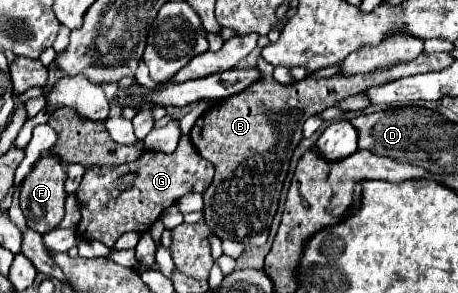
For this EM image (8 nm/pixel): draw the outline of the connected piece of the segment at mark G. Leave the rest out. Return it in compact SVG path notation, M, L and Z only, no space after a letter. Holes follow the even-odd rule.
M181 136L179 144L177 144L177 150L173 154L145 150L143 156L139 160L135 160L135 162L127 162L127 164L121 164L121 166L115 166L115 168L101 166L97 170L87 170L85 176L83 176L81 188L77 190L77 198L79 198L79 204L81 204L81 216L83 216L81 222L79 222L79 226L77 226L77 232L85 240L101 240L105 246L111 248L115 244L115 240L121 234L125 234L125 232L131 232L131 230L135 230L135 232L147 232L151 228L151 224L163 214L165 208L173 206L181 196L185 196L189 192L205 192L209 188L211 180L213 180L213 166L195 152L195 146L191 144L189 136ZM125 172L137 172L139 174L139 178L133 182L131 188L123 188L119 192L113 192L115 196L111 192L107 192L107 196L99 196L99 198L93 196L95 192L93 192L91 184L97 182L97 178L91 178L89 174L125 174Z

